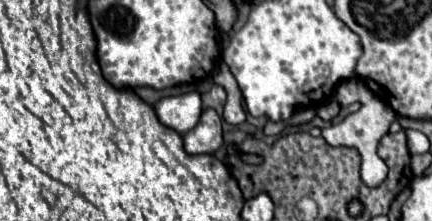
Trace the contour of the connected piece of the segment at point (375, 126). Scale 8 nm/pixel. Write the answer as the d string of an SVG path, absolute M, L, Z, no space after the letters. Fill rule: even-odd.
M353 78L353 80L345 80L337 92L341 92L341 96L349 96L349 98L361 98L361 110L357 110L355 114L351 114L351 118L345 118L341 124L333 124L333 126L327 126L323 128L323 138L331 144L331 146L353 146L353 148L359 148L363 150L363 164L367 166L369 170L369 182L365 182L367 186L371 188L377 188L379 184L383 184L383 180L387 178L387 164L379 158L377 154L377 144L379 140L383 138L383 134L389 132L389 126L393 122L399 120L399 116L393 112L393 108L379 100L379 96L375 96L371 90L367 90L367 86L359 80L359 78ZM363 116L363 120L359 118Z

